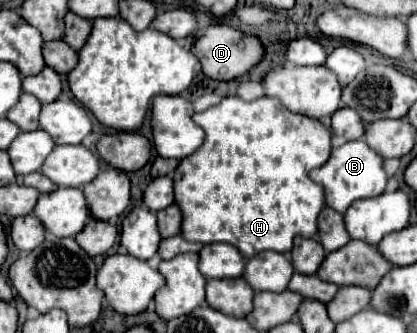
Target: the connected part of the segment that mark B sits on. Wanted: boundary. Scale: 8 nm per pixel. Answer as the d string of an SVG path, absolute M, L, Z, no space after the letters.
M364 140L346 142L344 146L334 148L330 154L330 160L324 166L312 170L310 176L314 178L314 182L324 186L326 204L330 208L336 208L336 212L340 214L346 214L346 210L354 200L380 196L388 182L388 174L384 170L384 158L378 152L374 152Z

